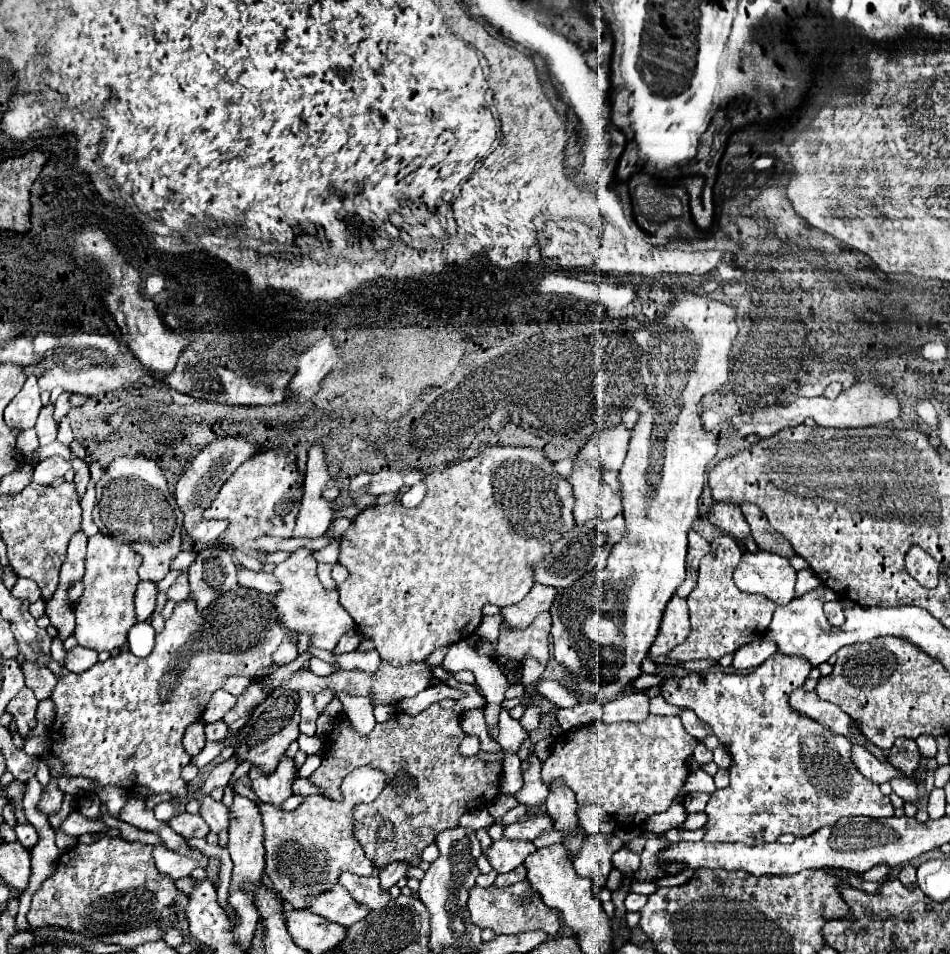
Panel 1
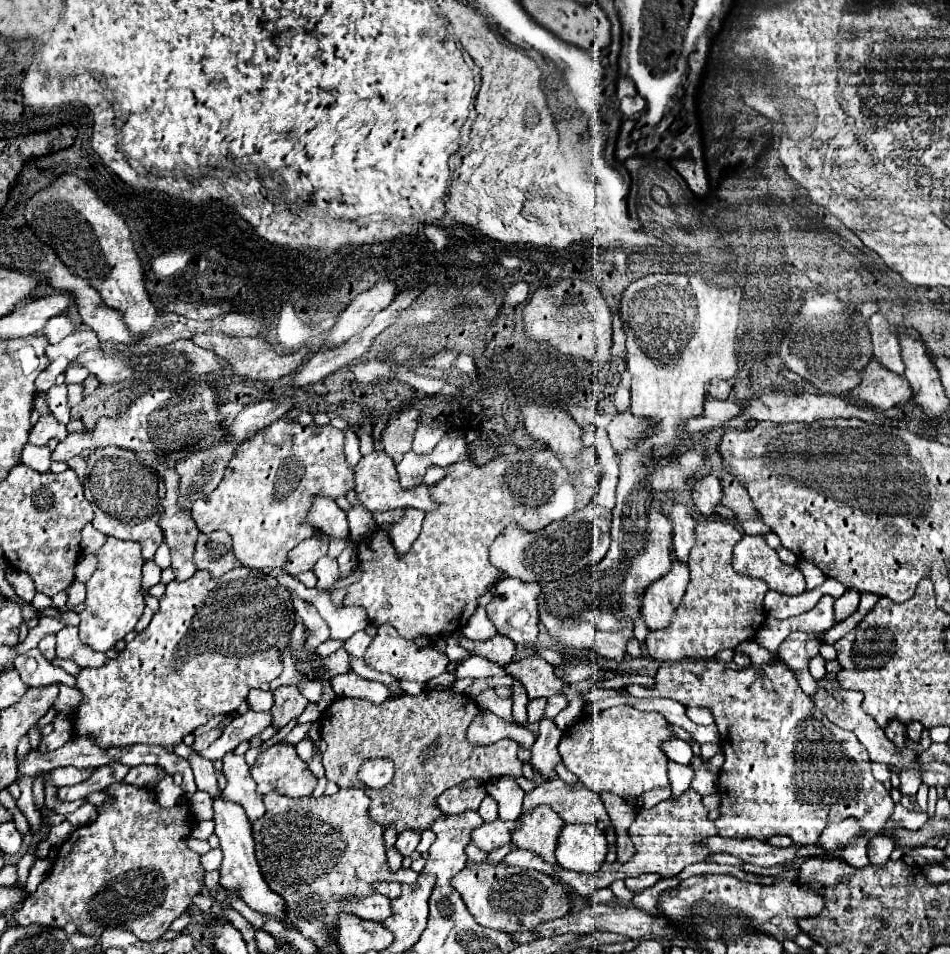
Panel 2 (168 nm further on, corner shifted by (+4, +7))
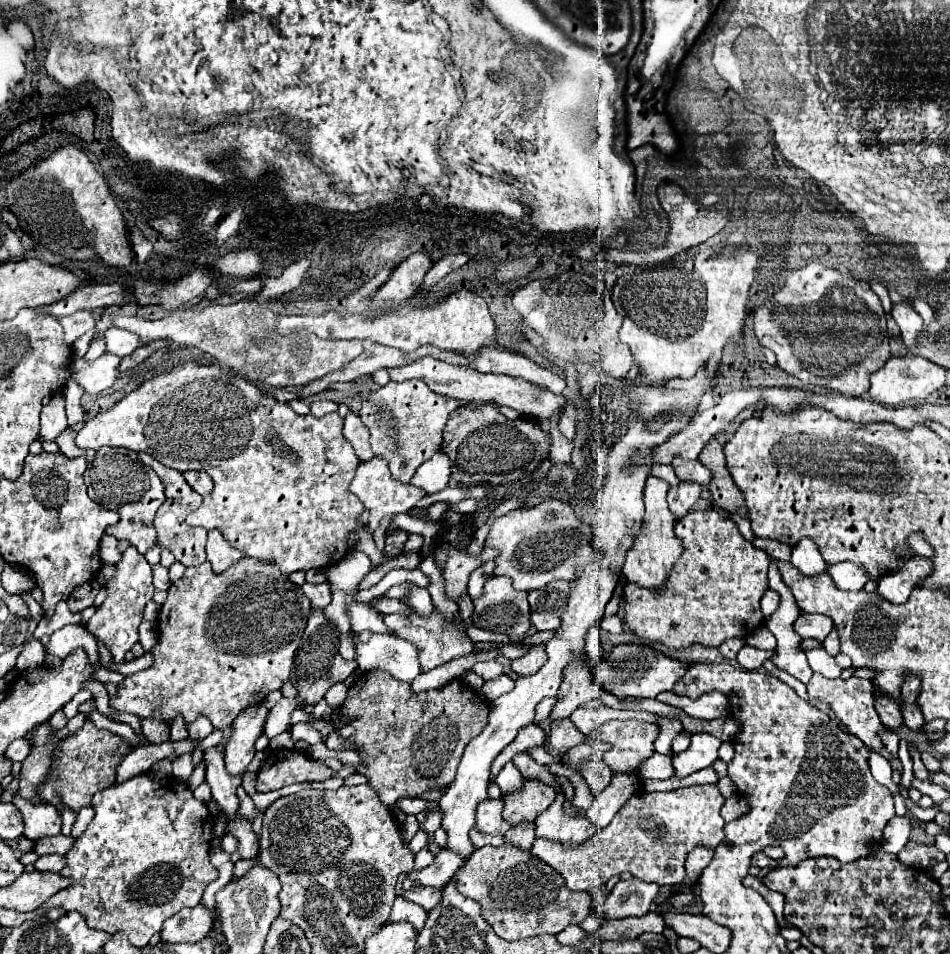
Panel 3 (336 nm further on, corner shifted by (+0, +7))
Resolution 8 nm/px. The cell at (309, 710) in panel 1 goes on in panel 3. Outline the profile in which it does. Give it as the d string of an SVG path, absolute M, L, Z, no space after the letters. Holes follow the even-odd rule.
M323 582L323 584L303 584L301 590L311 600L313 610L325 610L325 606L331 602L331 590L329 590L327 582Z

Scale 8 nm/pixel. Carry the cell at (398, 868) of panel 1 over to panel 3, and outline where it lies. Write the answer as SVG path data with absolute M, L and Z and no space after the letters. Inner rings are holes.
M435 810L435 812L419 814L419 816L417 816L417 822L419 822L419 828L421 828L423 832L433 834L433 832L439 828L439 818L441 818L441 814L439 814L439 810Z

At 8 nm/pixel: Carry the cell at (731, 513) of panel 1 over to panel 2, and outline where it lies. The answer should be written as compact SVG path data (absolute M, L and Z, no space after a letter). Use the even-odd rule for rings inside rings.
M707 474L703 478L699 478L695 484L693 484L693 500L695 500L695 506L707 514L707 516L713 516L713 506L717 502L721 502L721 482L717 476L713 474Z

